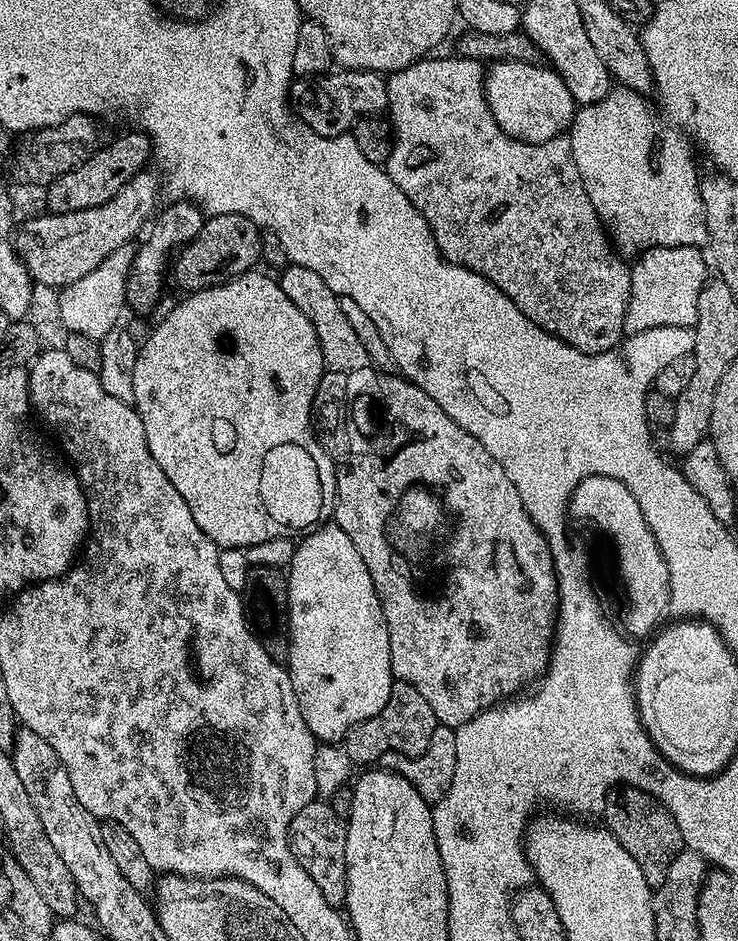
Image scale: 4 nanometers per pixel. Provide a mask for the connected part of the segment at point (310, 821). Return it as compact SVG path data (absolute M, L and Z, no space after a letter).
M317 798L308 804L288 823L288 846L298 858L302 870L314 878L314 886L322 890L322 898L330 906L343 909L346 905L346 834L348 825L323 799Z

